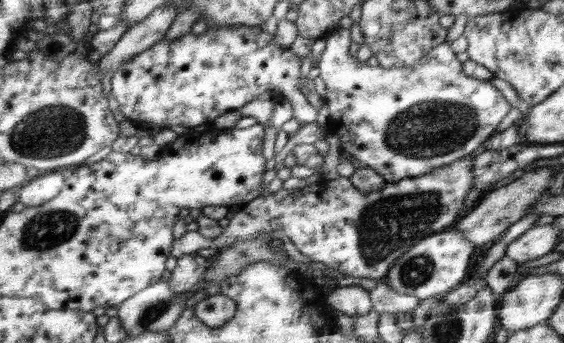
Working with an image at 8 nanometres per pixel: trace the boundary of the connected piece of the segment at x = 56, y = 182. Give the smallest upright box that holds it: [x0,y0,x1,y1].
[19,171,64,207]

